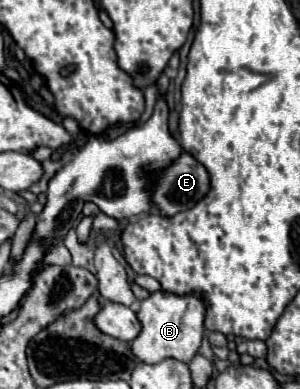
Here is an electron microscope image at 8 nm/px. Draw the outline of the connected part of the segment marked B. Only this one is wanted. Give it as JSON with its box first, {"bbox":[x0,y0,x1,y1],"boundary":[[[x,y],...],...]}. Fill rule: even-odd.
{"bbox":[131,290,207,364],"boundary":[[[165,290],[153,292],[149,298],[145,298],[141,302],[141,308],[137,312],[143,330],[131,342],[133,354],[147,364],[157,364],[165,358],[191,362],[191,358],[197,354],[201,340],[203,340],[205,312],[207,312],[207,306],[205,306],[203,294],[193,292],[193,294],[177,296],[177,294],[171,294]]]}

